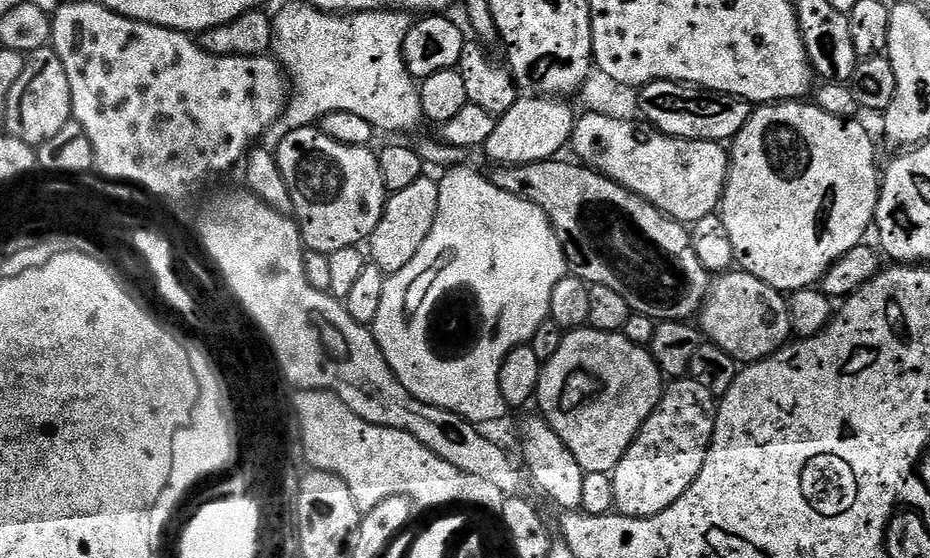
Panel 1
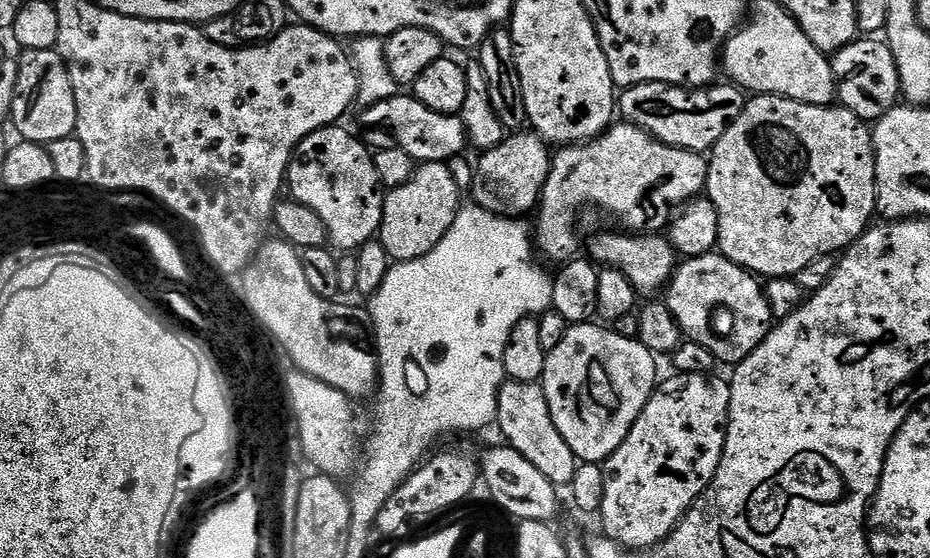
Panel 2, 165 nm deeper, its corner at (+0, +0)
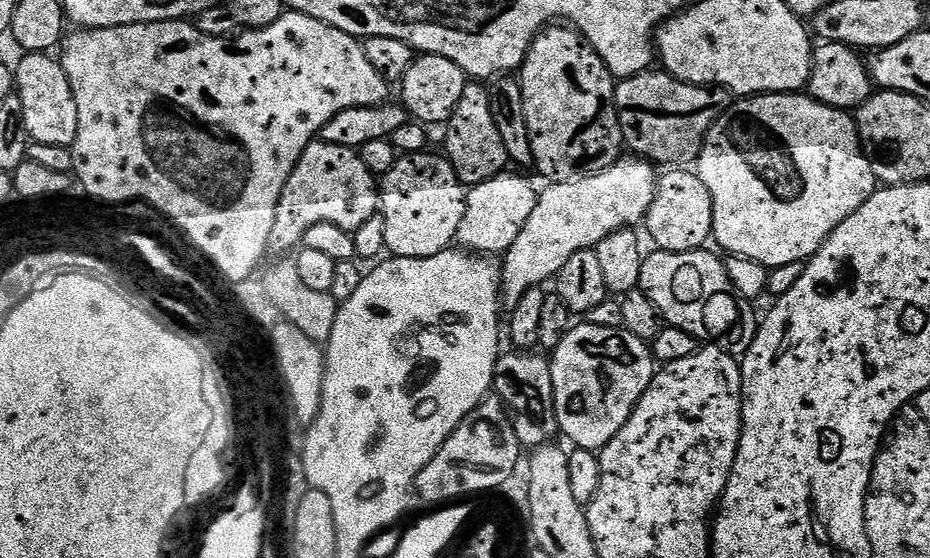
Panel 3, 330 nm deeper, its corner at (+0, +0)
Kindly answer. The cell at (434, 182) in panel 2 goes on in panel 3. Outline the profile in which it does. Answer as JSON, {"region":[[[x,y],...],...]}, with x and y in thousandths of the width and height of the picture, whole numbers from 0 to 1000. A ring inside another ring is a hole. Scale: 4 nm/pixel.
{"region":[[[463,271],[434,276],[406,330],[409,348],[408,385],[415,398],[415,446],[423,461],[462,462],[472,452],[483,450],[497,405],[501,384],[501,337],[488,312],[486,292],[476,278],[463,280]]]}

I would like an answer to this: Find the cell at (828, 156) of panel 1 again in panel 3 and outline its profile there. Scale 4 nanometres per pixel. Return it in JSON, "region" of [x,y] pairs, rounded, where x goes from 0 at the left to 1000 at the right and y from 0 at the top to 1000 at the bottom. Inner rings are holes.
{"region":[[[818,168],[792,177],[782,201],[772,210],[761,237],[761,246],[757,251],[757,267],[753,272],[753,285],[747,289],[746,306],[755,319],[759,341],[763,341],[763,355],[768,369],[766,430],[771,437],[769,443],[783,459],[797,459],[810,466],[827,484],[837,477],[849,477],[849,470],[872,468],[875,453],[890,432],[895,414],[905,398],[910,398],[910,391],[918,384],[923,369],[931,364],[944,335],[938,292],[934,290],[933,278],[929,274],[929,265],[925,258],[919,213],[911,199],[881,186],[868,168]]]}

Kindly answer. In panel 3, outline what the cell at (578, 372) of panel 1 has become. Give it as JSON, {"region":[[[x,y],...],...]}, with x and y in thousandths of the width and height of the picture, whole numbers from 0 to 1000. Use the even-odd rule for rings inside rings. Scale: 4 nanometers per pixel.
{"region":[[[631,577],[620,579],[609,599],[609,606],[604,606],[604,613],[592,625],[591,651],[601,772],[605,780],[608,774],[616,789],[614,794],[618,801],[638,806],[652,801],[660,778],[669,771],[708,665],[708,647],[694,611],[682,606],[682,599],[677,599],[672,588],[648,588]]]}

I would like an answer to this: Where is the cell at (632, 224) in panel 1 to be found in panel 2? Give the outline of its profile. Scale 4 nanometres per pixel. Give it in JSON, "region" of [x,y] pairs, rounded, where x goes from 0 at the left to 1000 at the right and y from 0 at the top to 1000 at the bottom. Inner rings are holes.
{"region":[[[662,412],[667,416],[645,416],[632,437],[631,457],[635,461],[642,475],[659,480],[669,491],[673,491],[673,498],[677,498],[677,513],[682,513],[685,532],[688,534],[705,534],[705,530],[715,522],[719,502],[723,500],[723,489],[729,478],[729,453],[723,441],[723,432],[710,419],[676,419],[671,412]]]}

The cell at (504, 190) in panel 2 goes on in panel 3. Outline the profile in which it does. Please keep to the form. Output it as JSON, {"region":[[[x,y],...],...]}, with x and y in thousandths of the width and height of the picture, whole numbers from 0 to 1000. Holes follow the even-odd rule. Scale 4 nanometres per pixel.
{"region":[[[543,305],[537,308],[531,319],[527,319],[517,330],[509,330],[501,344],[501,384],[497,391],[497,405],[492,412],[490,430],[494,432],[502,450],[509,455],[541,455],[548,441],[553,441],[553,427],[561,419],[561,405],[566,405],[566,391],[574,384],[576,367],[577,339],[572,339],[572,330],[558,306]]]}

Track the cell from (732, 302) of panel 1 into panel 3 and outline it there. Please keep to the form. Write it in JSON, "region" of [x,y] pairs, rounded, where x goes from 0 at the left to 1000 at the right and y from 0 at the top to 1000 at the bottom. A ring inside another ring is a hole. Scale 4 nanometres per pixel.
{"region":[[[698,450],[690,470],[687,522],[692,523],[695,534],[699,534],[699,541],[703,541],[703,548],[708,548],[711,566],[714,568],[715,582],[729,591],[738,591],[738,599],[742,599],[747,609],[760,613],[762,618],[776,625],[777,631],[784,631],[785,636],[796,642],[799,640],[800,629],[809,618],[813,604],[815,559],[813,566],[812,556],[809,554],[812,550],[805,539],[799,538],[794,527],[794,520],[789,520],[783,496],[780,468],[769,450],[766,450],[767,453],[761,450]]]}

